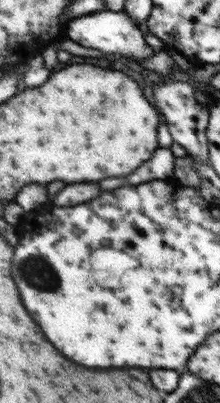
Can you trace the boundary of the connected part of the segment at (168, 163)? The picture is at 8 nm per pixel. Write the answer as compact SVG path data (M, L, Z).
M157 148L147 164L141 164L137 172L127 176L129 184L142 184L153 180L172 180L176 157L167 148Z

